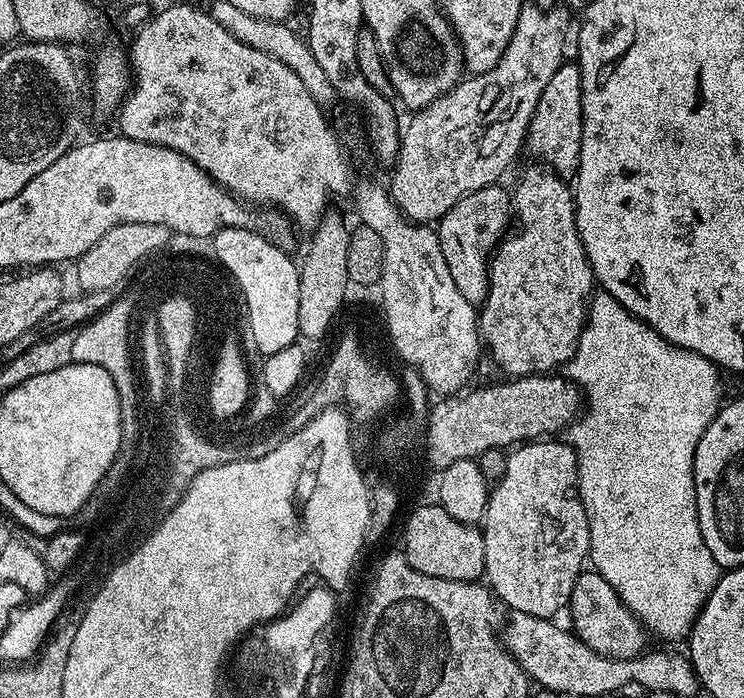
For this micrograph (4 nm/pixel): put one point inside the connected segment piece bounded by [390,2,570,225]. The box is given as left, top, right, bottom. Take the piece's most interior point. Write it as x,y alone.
463,141

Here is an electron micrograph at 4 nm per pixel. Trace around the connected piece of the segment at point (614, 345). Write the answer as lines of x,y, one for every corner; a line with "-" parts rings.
600,290
588,302
588,319
584,322
584,329
580,331
576,353
566,365
566,376
580,389
586,401
586,407
579,413
578,418
568,425
566,440
576,451
576,487
580,490
580,501
586,510
586,518
590,522
588,560
591,567
598,574
602,574
602,578
606,578
610,586
614,586
620,601
639,618
640,623
651,635
653,632
654,635
661,636
664,640
676,640
679,636
680,639
687,637
692,630
692,623
704,609
706,598
710,598
714,586
720,581
722,575
720,564
714,562
714,554
706,550
706,542
700,533
694,474
692,473
698,442
702,434
706,434
706,426
710,426
710,422
720,411
722,401
725,399
724,384
720,381
721,369
711,364
706,358
702,358
702,354
685,348
677,348
675,344
662,338
662,334
658,334
646,322
642,322
637,316
627,312
609,292

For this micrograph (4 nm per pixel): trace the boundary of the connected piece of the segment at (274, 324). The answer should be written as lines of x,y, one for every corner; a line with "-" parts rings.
251,227
247,228
224,228
221,232
211,237
210,244
216,251
218,259
224,263
223,271
233,280
236,279
235,287
242,297
242,308
248,311
248,332
252,335
252,344
260,351
261,357
270,354
278,354
278,350
286,350
286,346
297,343
300,336
298,326
298,278
300,269
297,261
291,260
282,249
276,244
271,244
264,236
252,232

